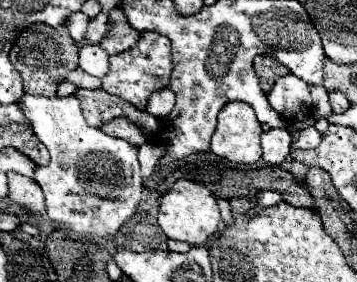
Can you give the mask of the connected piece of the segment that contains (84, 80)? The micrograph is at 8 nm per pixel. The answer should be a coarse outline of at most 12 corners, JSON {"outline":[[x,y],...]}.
{"outline":[[83,69],[71,71],[65,81],[77,87],[97,89],[99,79],[87,75]]}

